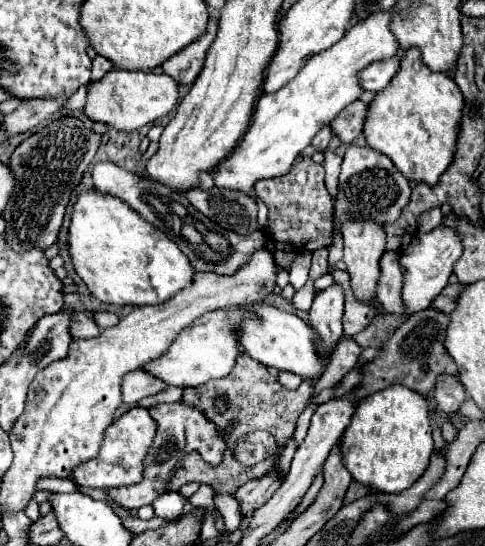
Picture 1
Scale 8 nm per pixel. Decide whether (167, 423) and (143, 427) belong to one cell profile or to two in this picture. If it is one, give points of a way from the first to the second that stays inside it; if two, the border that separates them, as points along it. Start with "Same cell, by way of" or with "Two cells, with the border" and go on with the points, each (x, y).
Two cells, with the border (105, 490), (113, 487), (128, 487), (143, 480), (144, 460), (148, 455), (149, 449), (153, 446), (157, 430), (157, 422), (150, 416), (148, 409)

